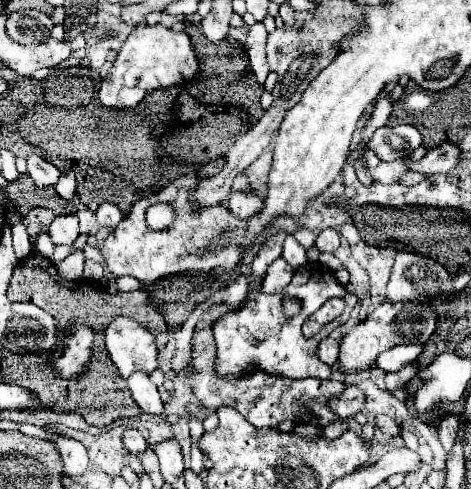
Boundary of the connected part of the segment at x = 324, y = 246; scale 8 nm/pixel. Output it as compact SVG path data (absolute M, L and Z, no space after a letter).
M325 229L319 233L319 237L315 239L315 247L321 253L335 253L339 247L339 233L335 229Z

